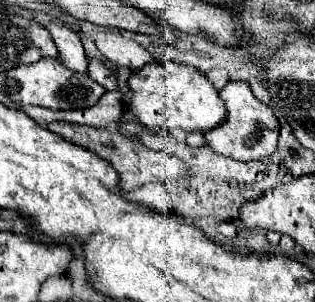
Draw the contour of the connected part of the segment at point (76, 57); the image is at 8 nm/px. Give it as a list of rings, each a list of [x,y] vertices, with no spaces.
[[[48,20],[46,30],[50,32],[56,48],[58,48],[58,60],[72,72],[88,74],[88,58],[84,54],[82,42],[74,30],[70,30],[66,24]]]

